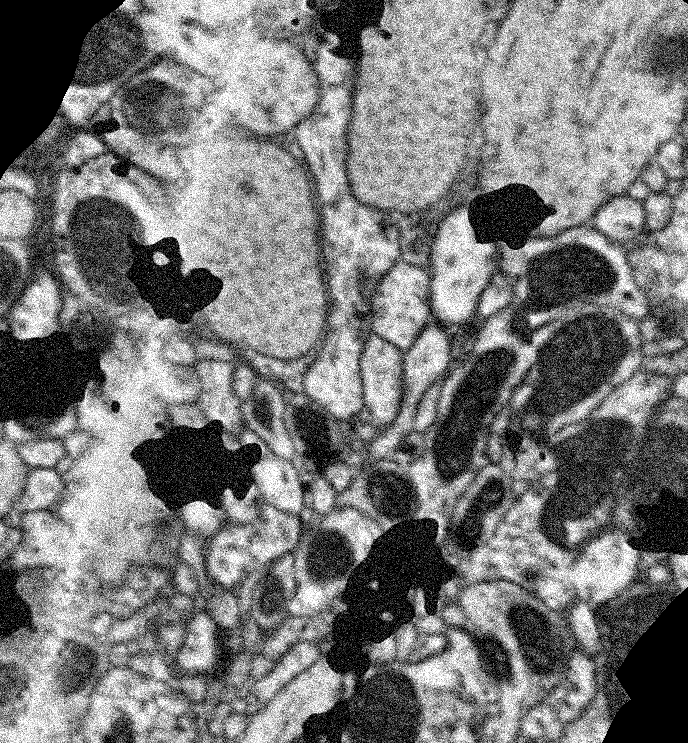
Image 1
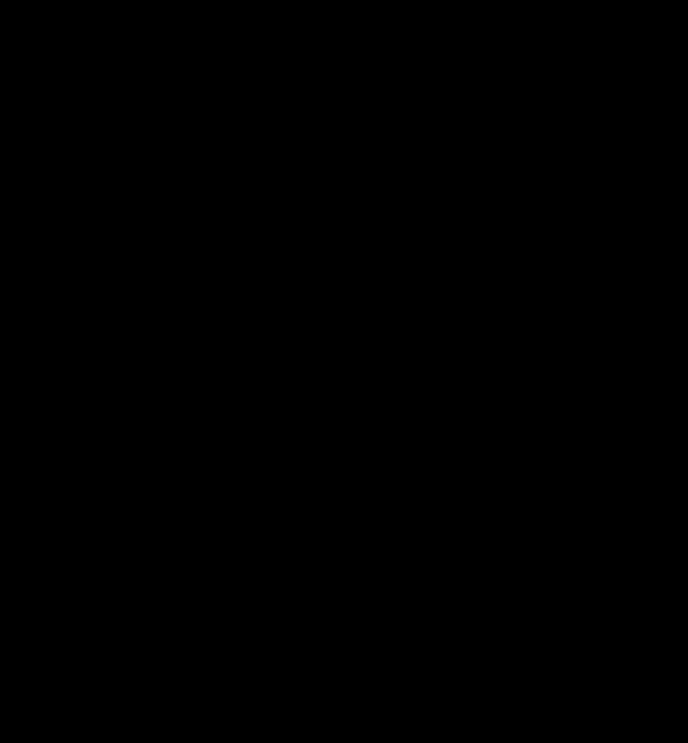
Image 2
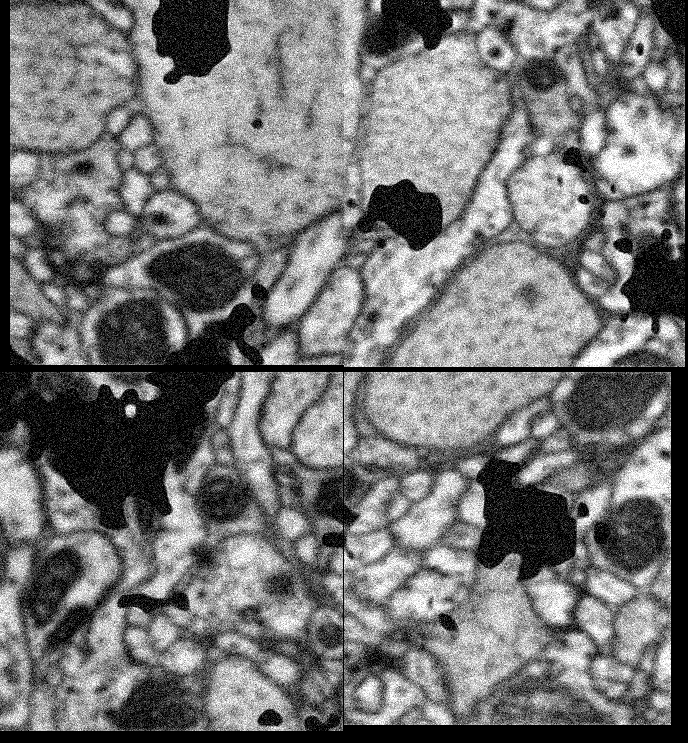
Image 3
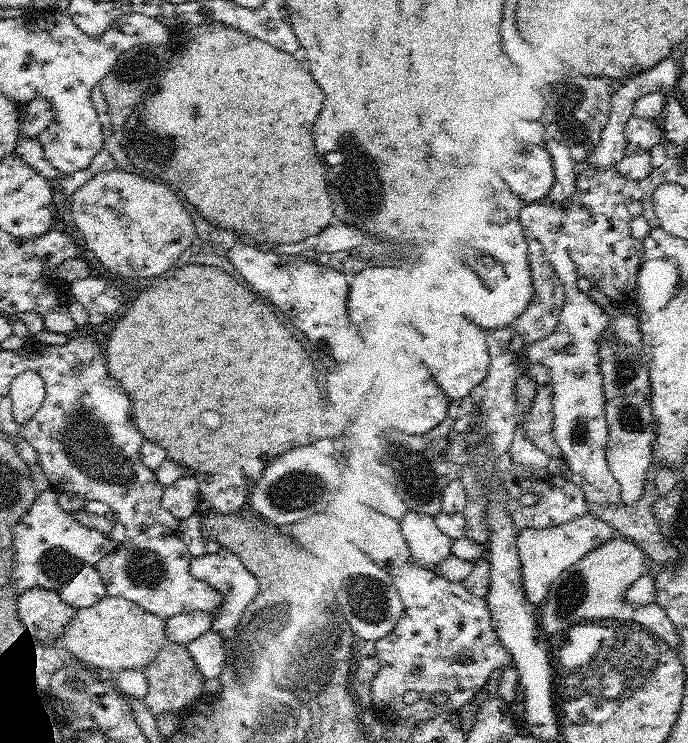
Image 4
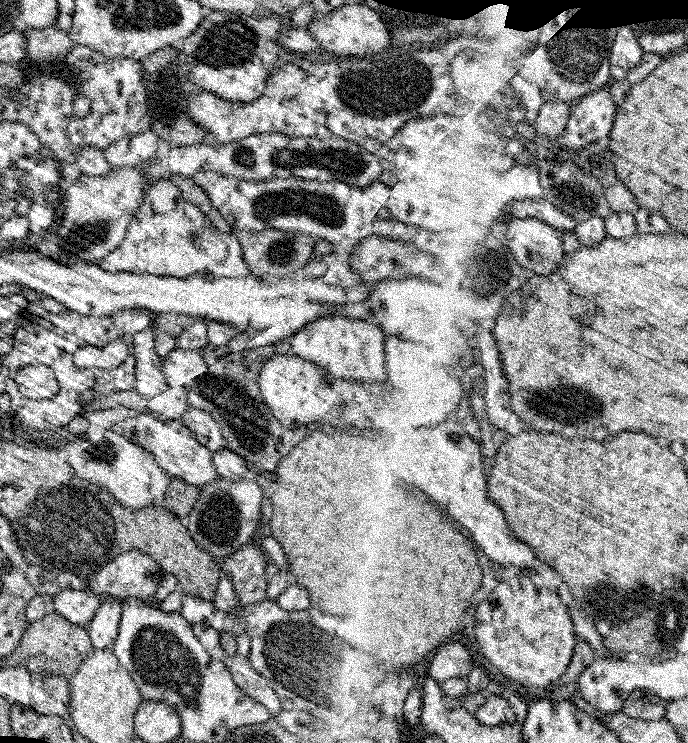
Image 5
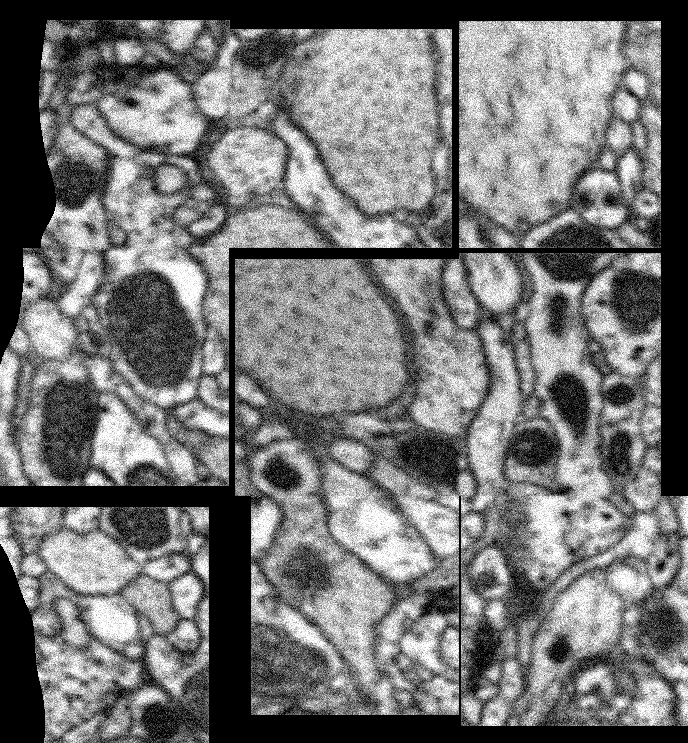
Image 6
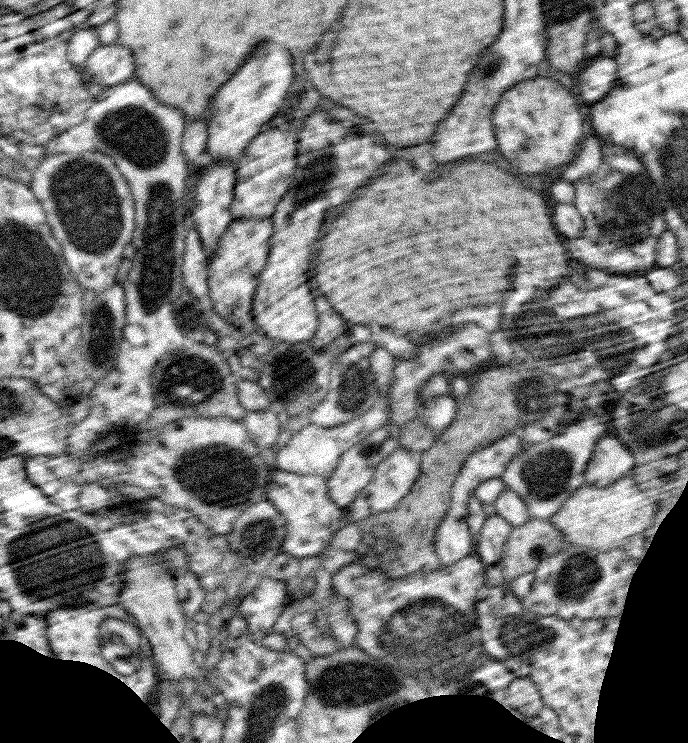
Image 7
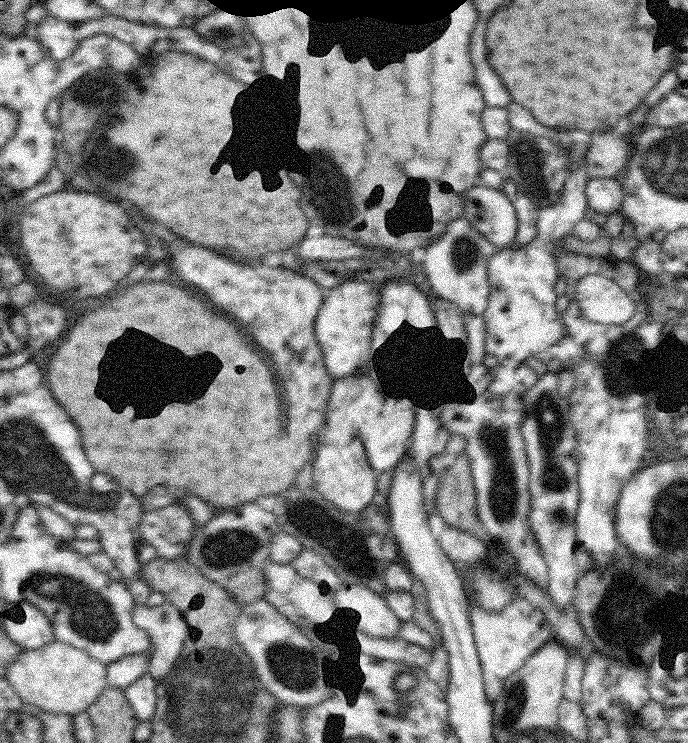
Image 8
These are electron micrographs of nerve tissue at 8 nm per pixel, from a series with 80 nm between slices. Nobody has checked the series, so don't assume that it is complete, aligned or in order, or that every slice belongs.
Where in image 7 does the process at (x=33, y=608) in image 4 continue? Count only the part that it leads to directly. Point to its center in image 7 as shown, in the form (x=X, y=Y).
(x=610, y=461)

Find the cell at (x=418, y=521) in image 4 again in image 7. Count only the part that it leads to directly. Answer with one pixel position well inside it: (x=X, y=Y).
(x=317, y=451)

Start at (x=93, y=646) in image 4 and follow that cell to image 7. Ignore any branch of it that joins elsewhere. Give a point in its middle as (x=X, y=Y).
(x=605, y=519)

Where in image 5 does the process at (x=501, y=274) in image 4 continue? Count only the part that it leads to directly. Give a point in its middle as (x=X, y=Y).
(x=375, y=257)

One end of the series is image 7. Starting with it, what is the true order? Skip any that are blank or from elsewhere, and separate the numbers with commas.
7, 1, 3, 6, 5, 8, 4

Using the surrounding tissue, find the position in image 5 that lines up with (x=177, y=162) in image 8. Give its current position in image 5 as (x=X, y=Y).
(x=599, y=540)

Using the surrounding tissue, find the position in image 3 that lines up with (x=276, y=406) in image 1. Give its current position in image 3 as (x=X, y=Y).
(x=375, y=487)

